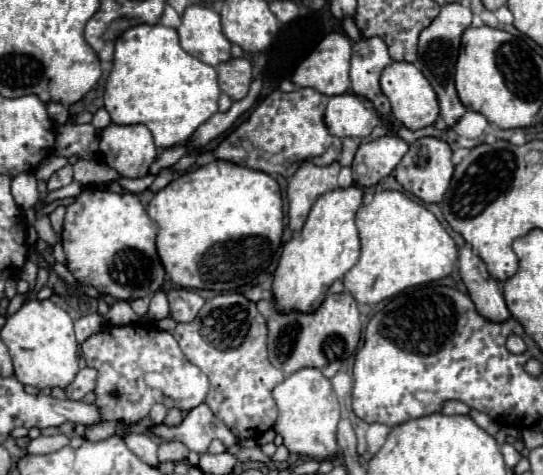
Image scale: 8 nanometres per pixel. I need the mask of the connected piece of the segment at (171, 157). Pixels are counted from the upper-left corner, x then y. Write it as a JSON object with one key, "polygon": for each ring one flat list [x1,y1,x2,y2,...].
{"polygon":[[179,145,173,148,165,149,161,156,150,166,150,174,158,174,161,168,171,167,177,163,188,152,187,145]]}

